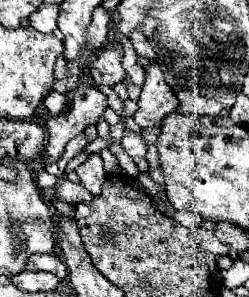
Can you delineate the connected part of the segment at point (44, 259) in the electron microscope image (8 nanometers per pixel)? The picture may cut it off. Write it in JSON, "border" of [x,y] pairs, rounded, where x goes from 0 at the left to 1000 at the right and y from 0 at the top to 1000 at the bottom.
{"border":[[[137,855],[137,862],[120,862],[112,882],[104,882],[104,909],[129,909],[129,916],[209,916],[241,943],[265,936],[257,882],[233,862],[201,862],[201,855]]]}

